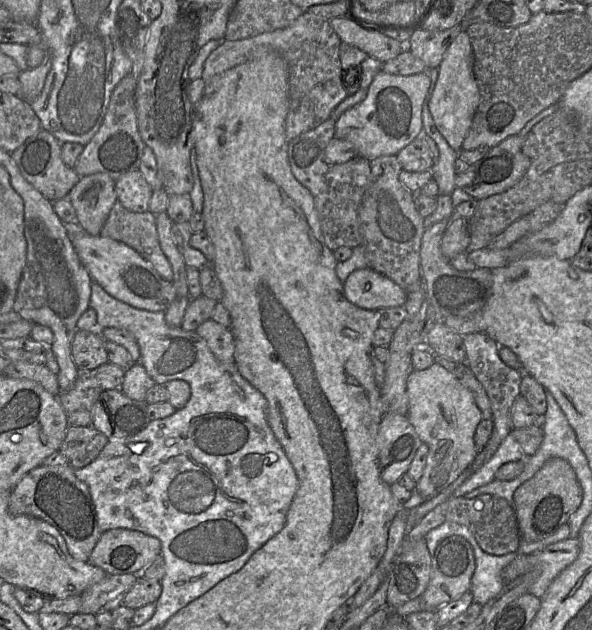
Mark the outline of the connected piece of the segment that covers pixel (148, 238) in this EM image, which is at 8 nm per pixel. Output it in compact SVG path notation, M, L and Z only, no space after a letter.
M117 200L99 235L131 247L149 262L163 279L172 282L172 267L161 249L156 215L152 212L129 211Z

